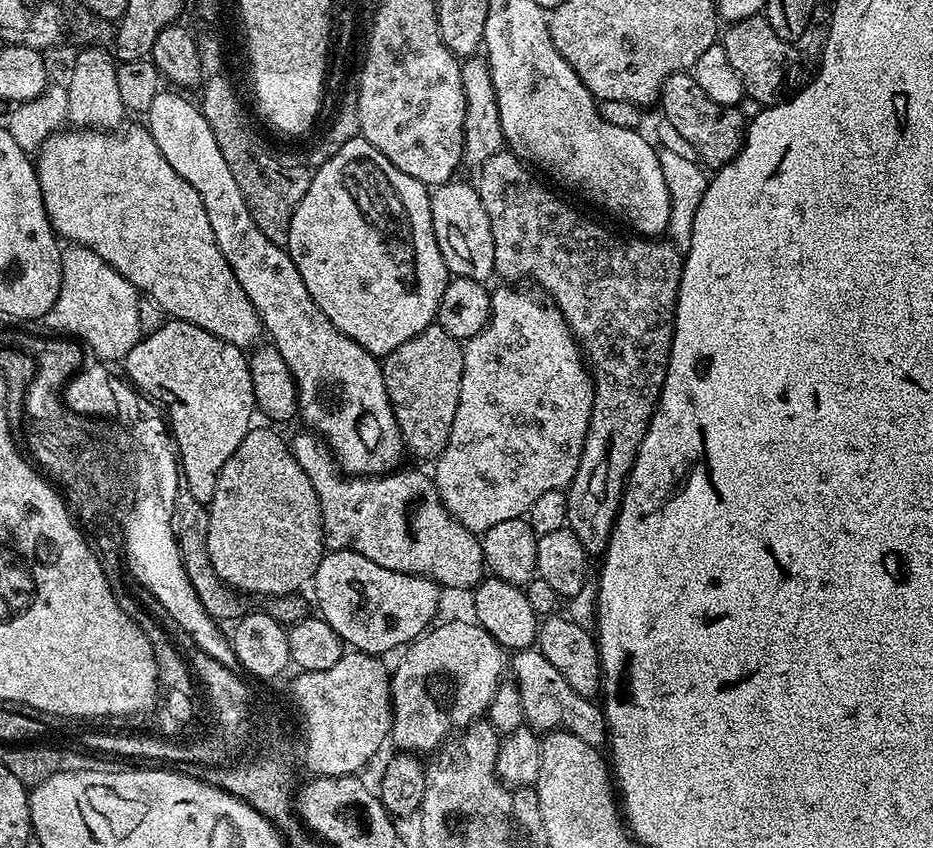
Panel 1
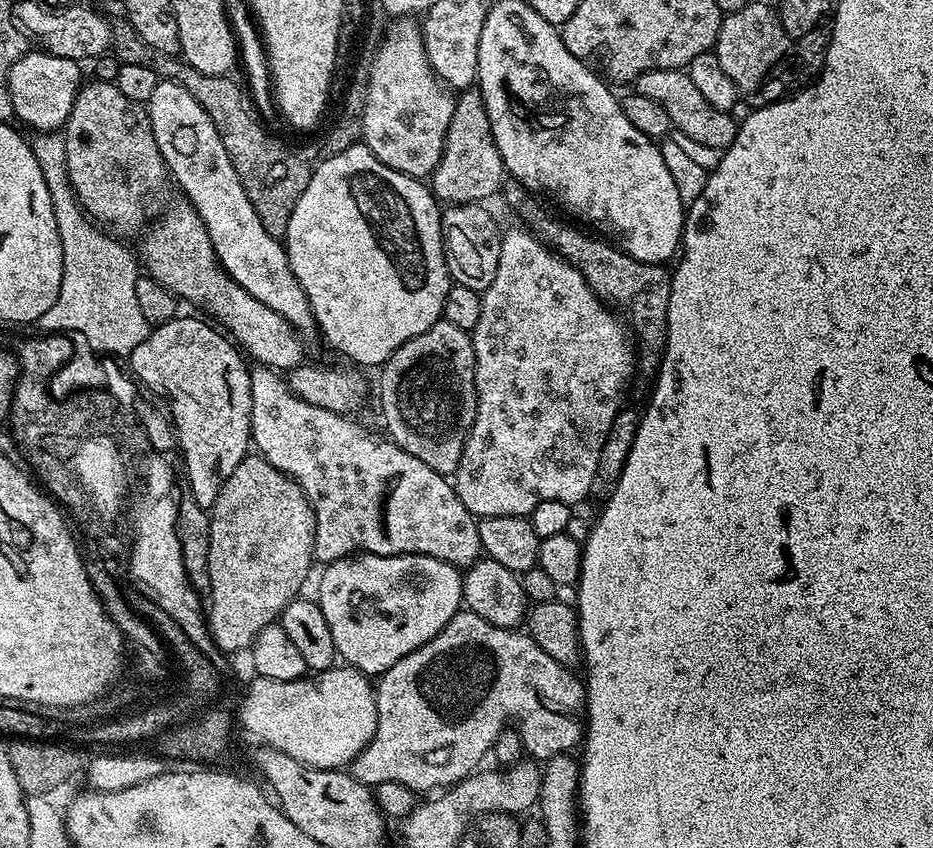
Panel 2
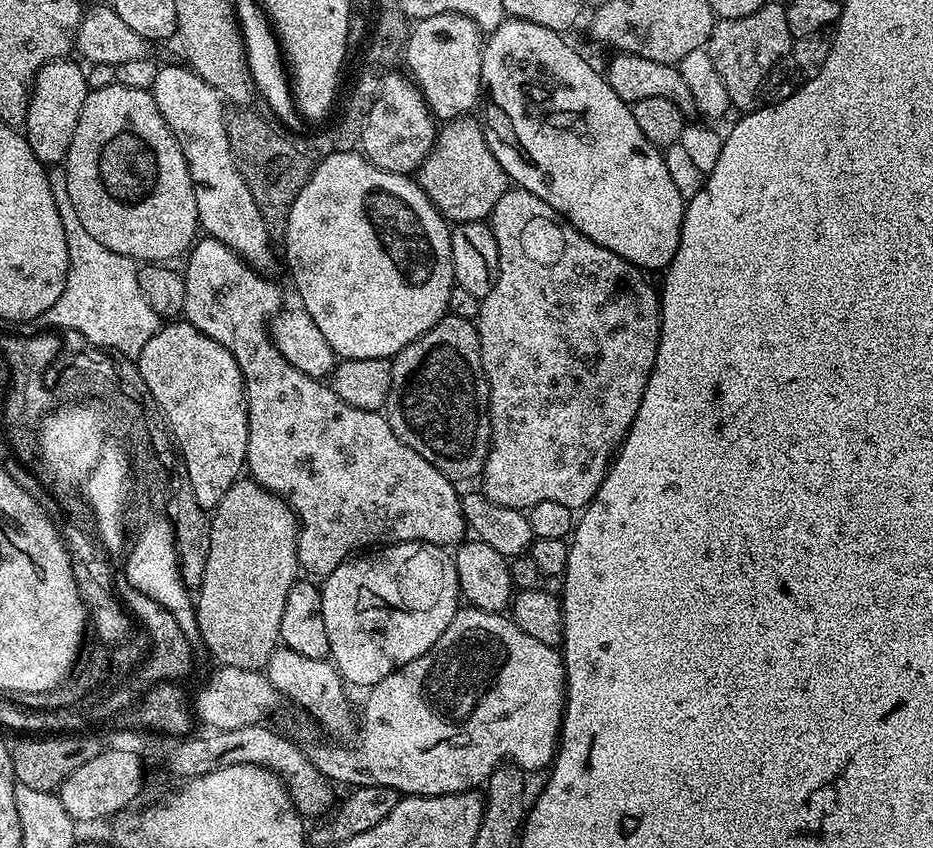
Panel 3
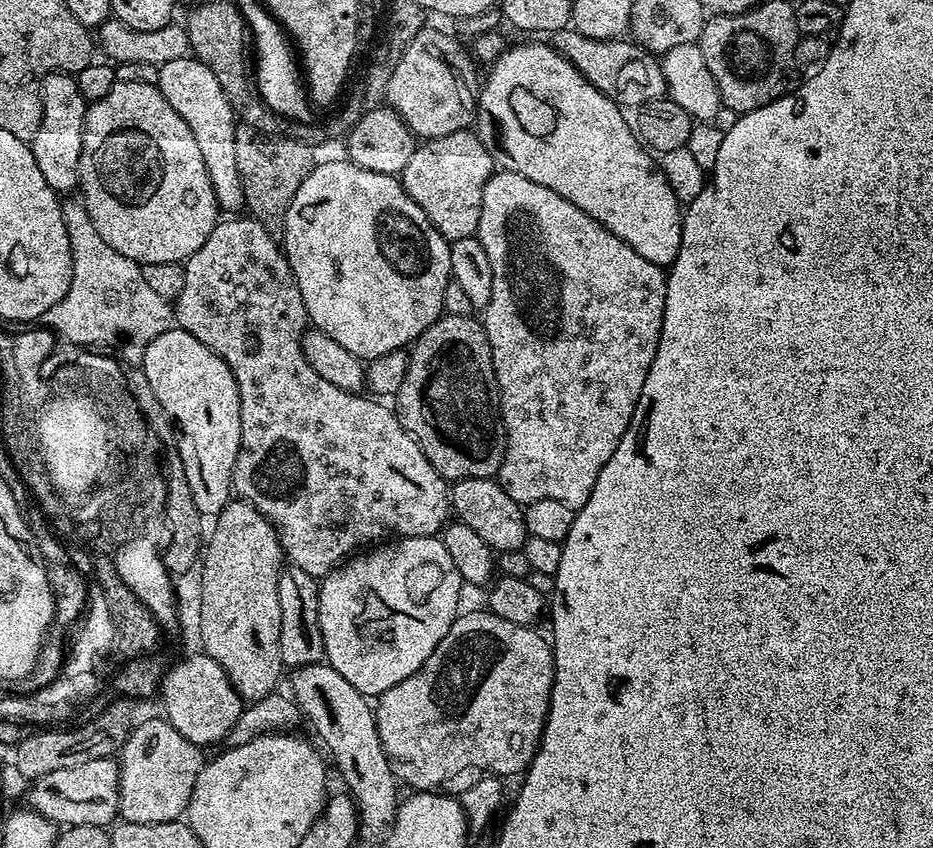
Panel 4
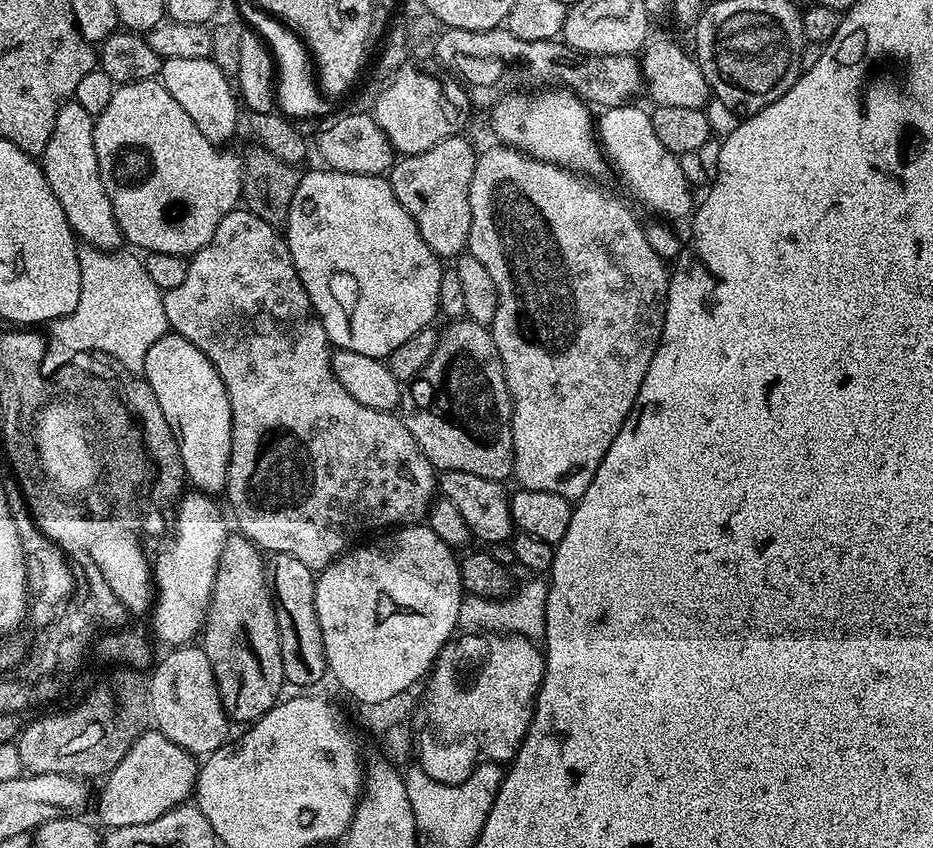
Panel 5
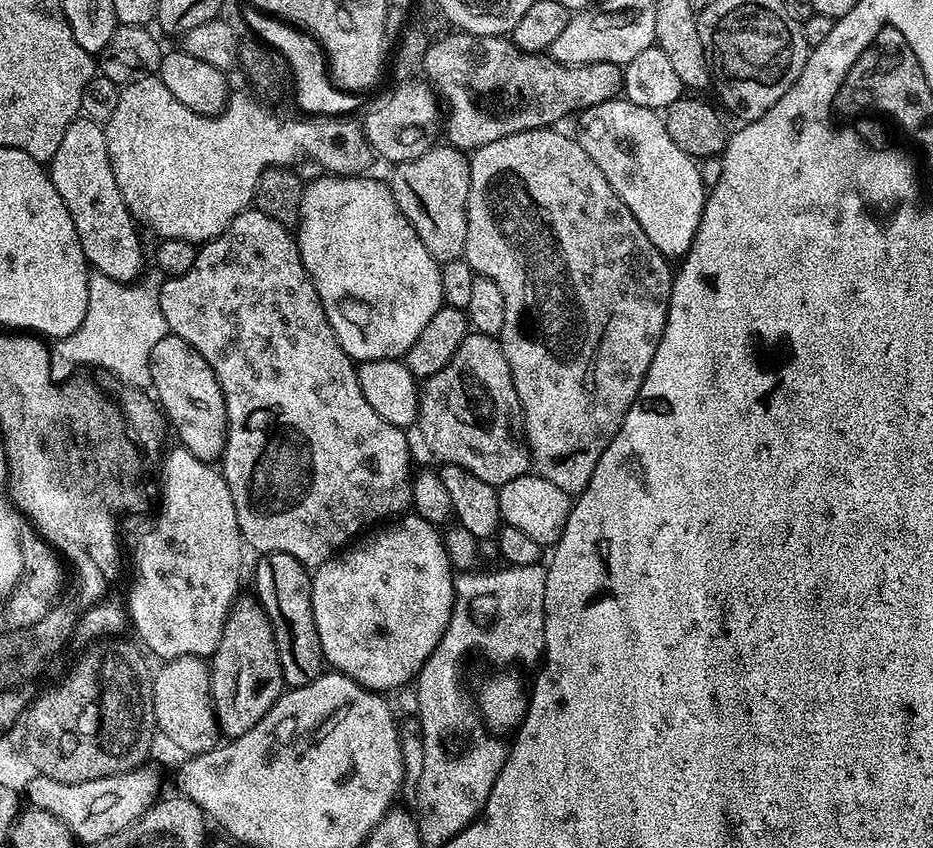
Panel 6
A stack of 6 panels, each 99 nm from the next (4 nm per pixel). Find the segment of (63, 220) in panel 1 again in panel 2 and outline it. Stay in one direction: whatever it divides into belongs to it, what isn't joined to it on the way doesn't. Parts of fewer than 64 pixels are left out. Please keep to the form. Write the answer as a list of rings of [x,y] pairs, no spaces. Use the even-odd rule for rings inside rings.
[[[176,204],[173,208],[166,209],[160,220],[155,220],[139,237],[138,256],[147,275],[153,276],[183,303],[185,300],[186,303],[201,308],[196,309],[201,313],[209,312],[204,314],[211,317],[249,357],[252,355],[256,364],[265,364],[267,368],[277,370],[291,370],[305,363],[301,333],[292,328],[290,322],[282,318],[282,314],[274,314],[270,306],[262,306],[258,298],[254,298],[245,288],[238,286],[238,282],[230,279],[216,256],[202,218],[191,204]]]

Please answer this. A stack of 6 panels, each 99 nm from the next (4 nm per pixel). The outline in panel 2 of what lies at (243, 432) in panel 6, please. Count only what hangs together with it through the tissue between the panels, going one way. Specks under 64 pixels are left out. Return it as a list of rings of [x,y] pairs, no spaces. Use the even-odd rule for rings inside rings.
[[[256,364],[251,369],[252,374],[252,439],[255,451],[263,456],[264,460],[270,462],[272,466],[278,470],[282,470],[288,476],[292,477],[292,481],[297,484],[306,494],[306,498],[310,502],[310,506],[314,510],[314,518],[316,519],[316,529],[314,530],[314,550],[313,557],[317,561],[321,560],[321,565],[327,566],[333,564],[334,561],[340,560],[344,556],[353,554],[378,554],[379,556],[401,556],[402,554],[422,554],[430,558],[438,558],[447,564],[453,564],[454,567],[461,570],[467,570],[481,559],[482,549],[480,539],[478,538],[478,520],[473,516],[470,510],[466,510],[466,506],[462,506],[462,502],[458,498],[455,487],[451,483],[448,484],[443,475],[434,470],[430,470],[430,466],[426,466],[426,462],[422,462],[422,458],[414,458],[414,454],[406,454],[406,450],[399,448],[391,438],[379,436],[376,432],[371,432],[368,428],[363,428],[360,424],[355,424],[352,418],[339,412],[331,412],[322,406],[314,406],[310,402],[306,402],[300,396],[295,396],[292,387],[288,385],[287,379],[277,369],[267,368],[265,364]]]

